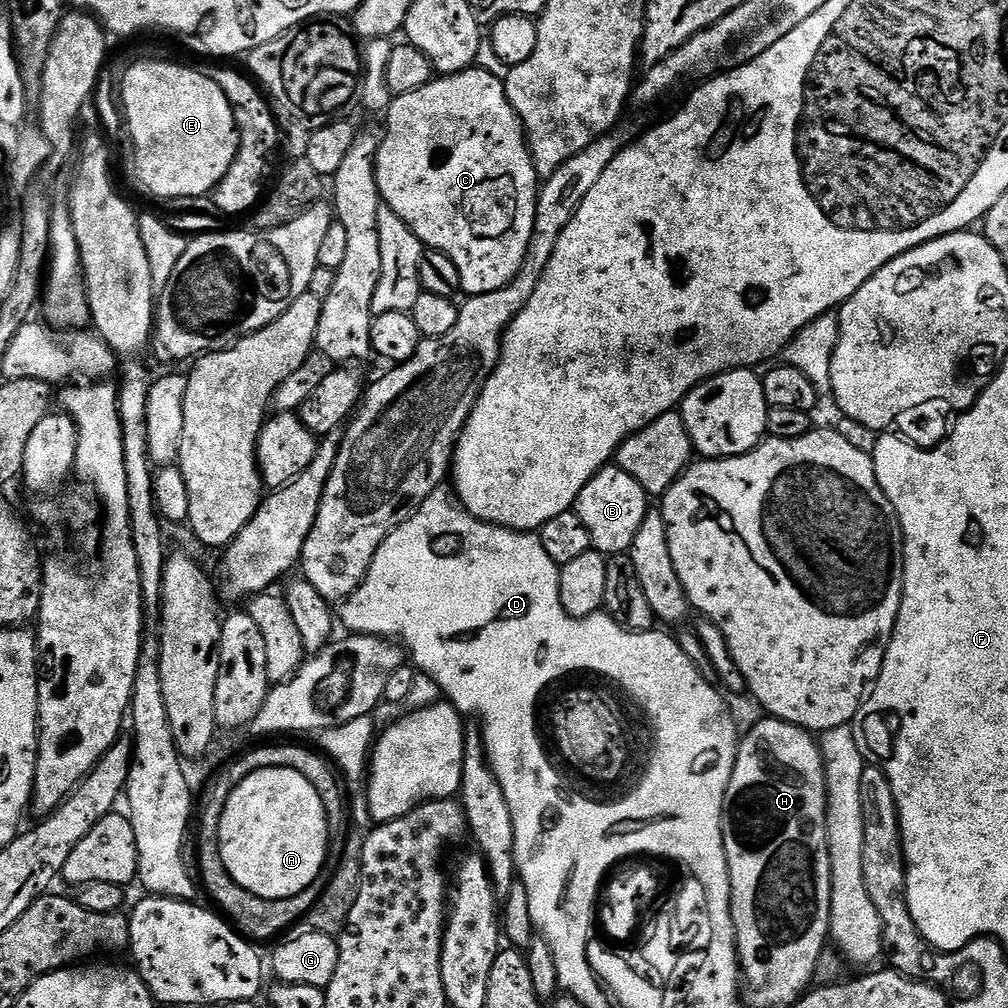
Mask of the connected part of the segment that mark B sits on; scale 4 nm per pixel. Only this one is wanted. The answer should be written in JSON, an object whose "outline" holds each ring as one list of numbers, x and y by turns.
{"outline":[[618,466,604,468,597,476,590,478,578,494,574,511,582,518,582,526,586,526,586,534,590,534,592,547,611,558,627,553,634,542,634,534,638,534,638,526,642,526,642,518,650,510,650,497,626,470]]}

